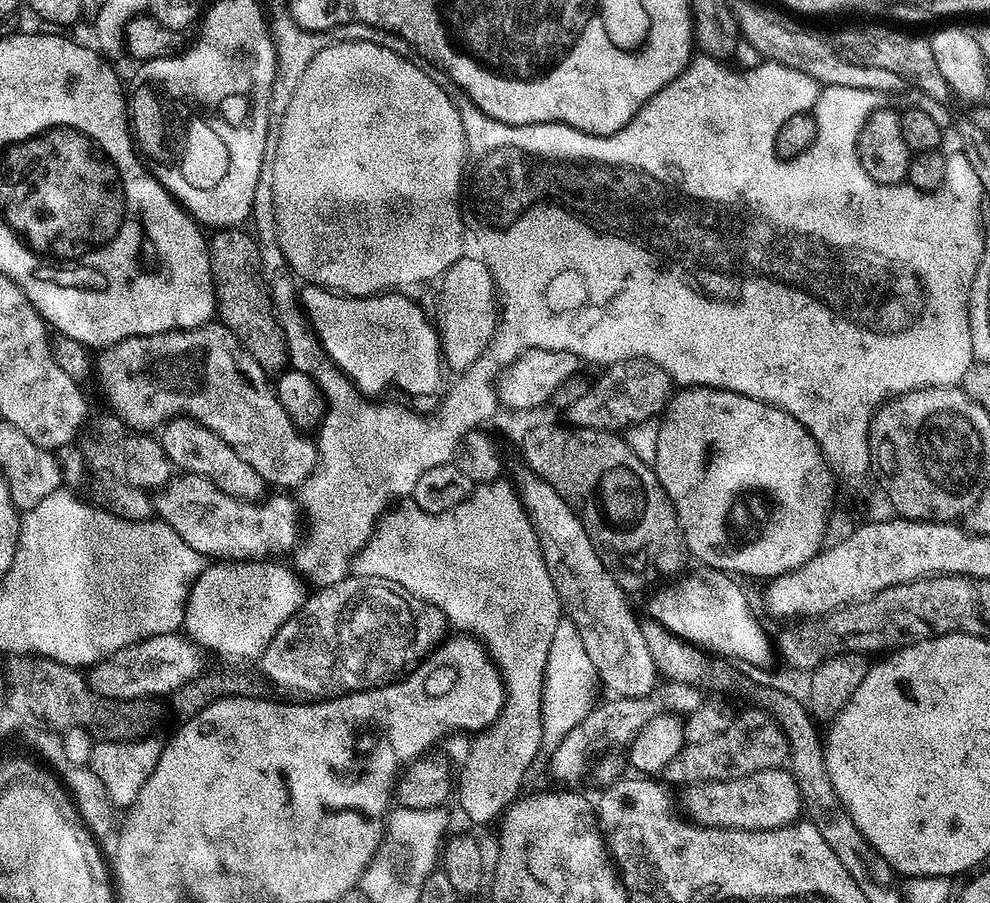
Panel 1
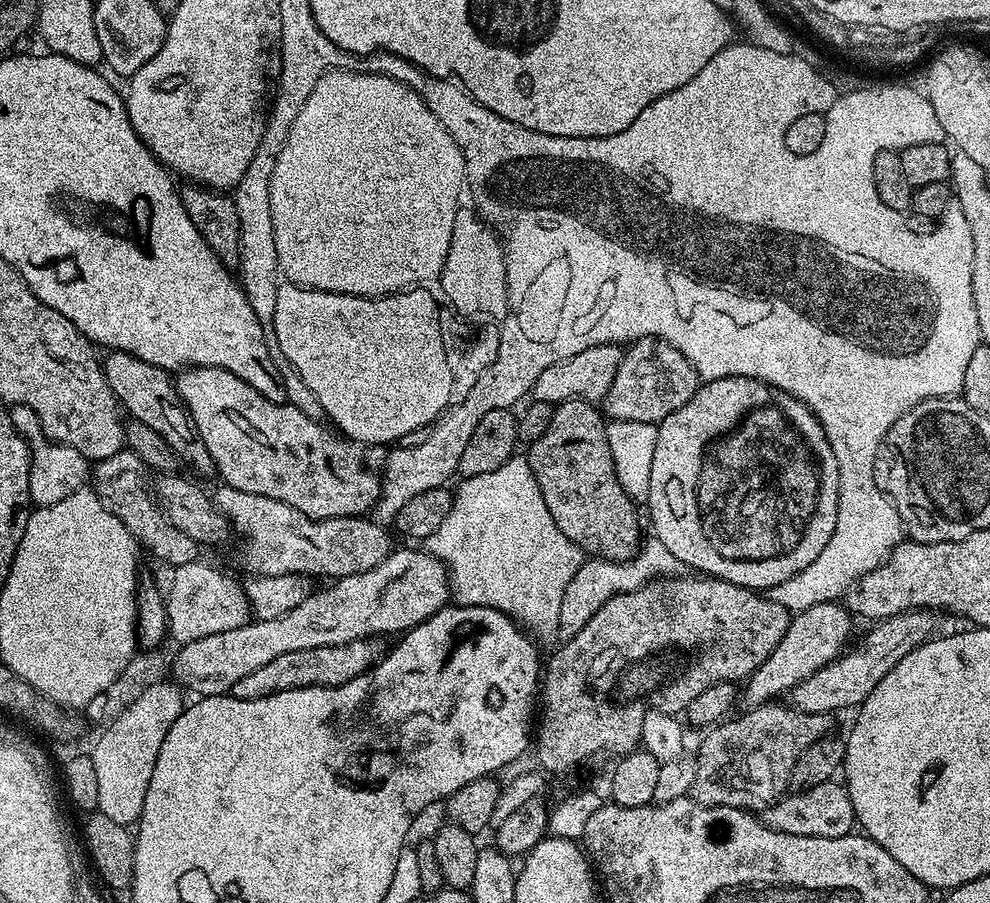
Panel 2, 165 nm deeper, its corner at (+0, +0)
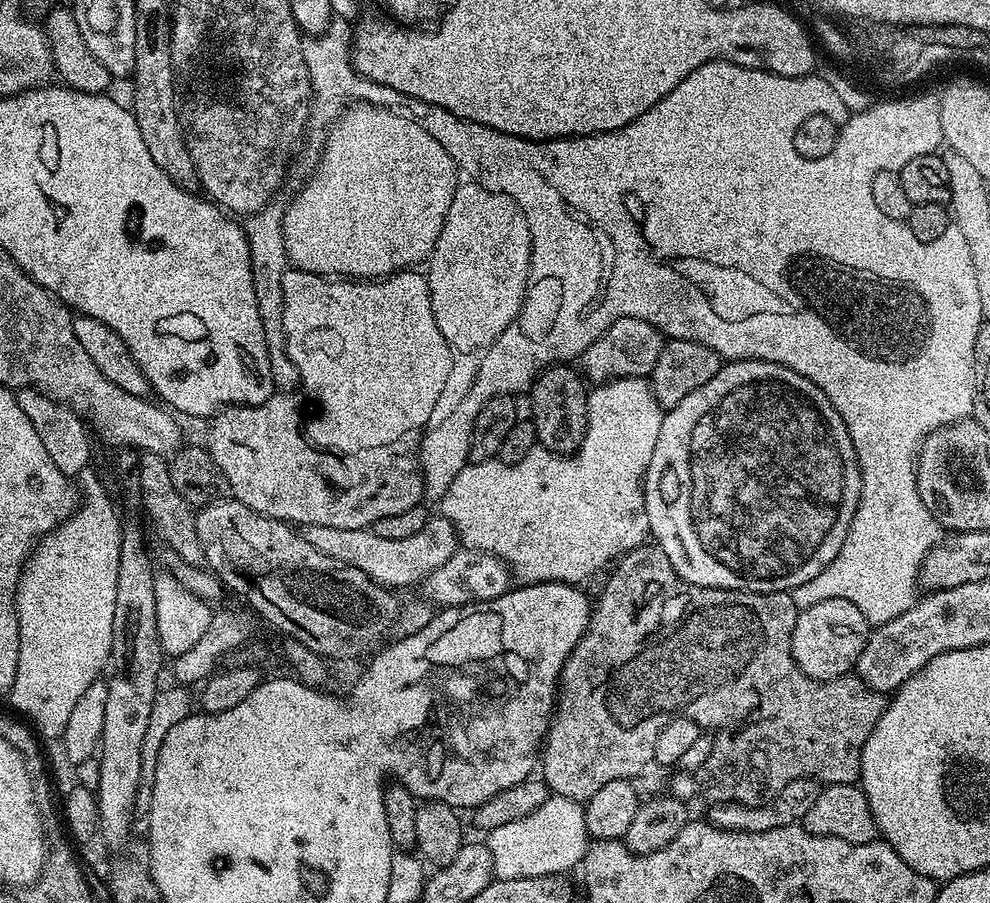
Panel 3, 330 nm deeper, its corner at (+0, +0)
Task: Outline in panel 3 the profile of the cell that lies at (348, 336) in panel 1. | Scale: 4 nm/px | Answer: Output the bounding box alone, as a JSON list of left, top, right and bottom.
[282,267,452,448]

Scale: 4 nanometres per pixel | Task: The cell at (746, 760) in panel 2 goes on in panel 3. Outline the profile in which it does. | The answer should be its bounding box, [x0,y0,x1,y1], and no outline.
[542,544,886,806]

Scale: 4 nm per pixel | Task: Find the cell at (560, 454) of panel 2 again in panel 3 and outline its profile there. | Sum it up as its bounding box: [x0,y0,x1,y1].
[526,362,589,454]

